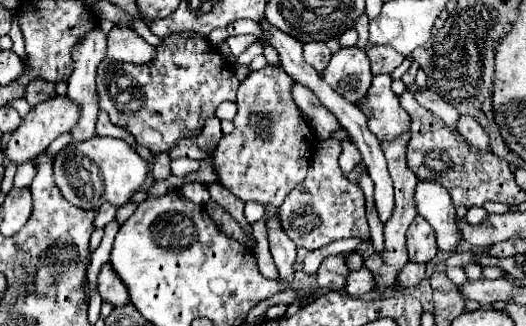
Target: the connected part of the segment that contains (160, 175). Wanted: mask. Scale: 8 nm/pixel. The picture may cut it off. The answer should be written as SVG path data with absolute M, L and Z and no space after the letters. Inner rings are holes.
M164 153L164 155L154 155L152 179L154 179L154 181L164 181L168 175L170 175L170 157L168 157L168 153Z

